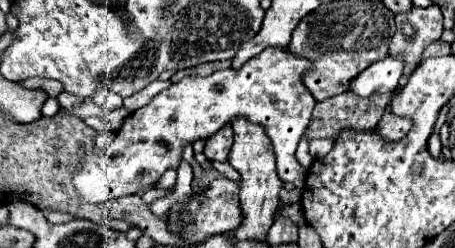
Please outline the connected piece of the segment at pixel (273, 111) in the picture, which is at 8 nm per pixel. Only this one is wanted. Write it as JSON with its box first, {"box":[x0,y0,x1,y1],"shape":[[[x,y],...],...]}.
{"box":[74,48,316,204],"shape":[[[268,48],[248,60],[240,70],[230,68],[218,70],[206,78],[182,78],[124,120],[112,144],[106,148],[106,156],[96,156],[94,152],[84,156],[80,170],[74,174],[74,186],[80,198],[100,204],[110,198],[148,190],[168,168],[178,168],[186,144],[200,138],[206,140],[236,116],[246,116],[250,122],[266,128],[274,144],[278,176],[284,182],[302,188],[306,170],[298,164],[294,152],[316,106],[316,100],[302,84],[302,74],[308,66],[308,60],[298,58],[288,50]]]}

